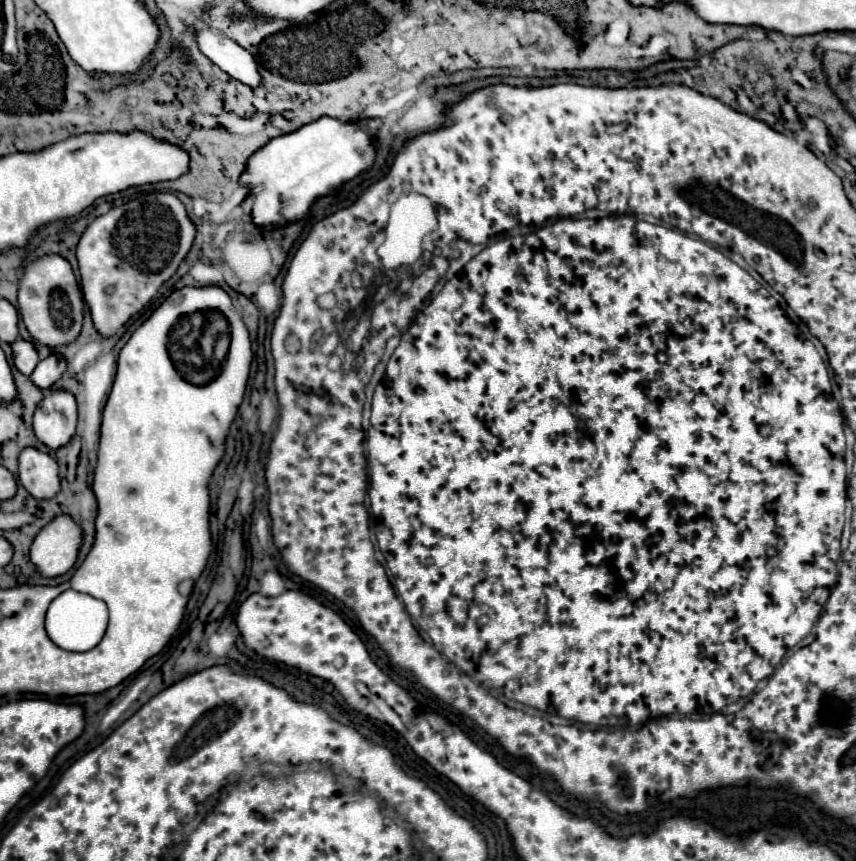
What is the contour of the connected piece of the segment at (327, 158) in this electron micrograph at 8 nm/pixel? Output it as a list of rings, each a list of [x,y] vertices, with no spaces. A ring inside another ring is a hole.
[[[324,116],[296,132],[270,140],[258,150],[242,174],[242,184],[250,188],[252,196],[254,224],[262,230],[270,230],[288,220],[298,220],[308,212],[314,198],[338,190],[344,182],[372,166],[376,154],[372,146],[374,130],[370,126],[372,120],[364,118],[342,122]]]

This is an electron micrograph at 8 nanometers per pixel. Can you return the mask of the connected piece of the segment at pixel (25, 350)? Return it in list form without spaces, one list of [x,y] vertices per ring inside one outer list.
[[[18,338],[18,340],[12,344],[12,350],[14,350],[14,366],[16,366],[22,374],[30,376],[30,374],[34,372],[36,364],[38,364],[38,352],[36,352],[34,344],[28,342],[28,340]]]

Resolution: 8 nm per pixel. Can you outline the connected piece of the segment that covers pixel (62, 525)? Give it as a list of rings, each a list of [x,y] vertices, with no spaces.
[[[60,514],[38,532],[30,548],[30,560],[42,576],[60,576],[76,564],[82,542],[84,532],[80,524],[72,516]]]

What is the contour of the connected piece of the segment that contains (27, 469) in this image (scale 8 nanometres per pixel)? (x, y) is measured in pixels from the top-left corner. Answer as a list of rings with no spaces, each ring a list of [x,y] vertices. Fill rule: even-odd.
[[[24,448],[20,452],[18,478],[22,486],[38,500],[52,498],[60,490],[56,460],[36,448]]]

